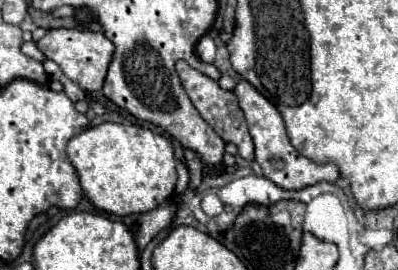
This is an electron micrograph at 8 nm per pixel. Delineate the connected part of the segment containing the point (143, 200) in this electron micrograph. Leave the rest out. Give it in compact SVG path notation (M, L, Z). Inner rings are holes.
M105 121L81 131L69 141L67 157L93 207L111 215L145 213L165 203L175 191L177 171L171 143L133 123Z

